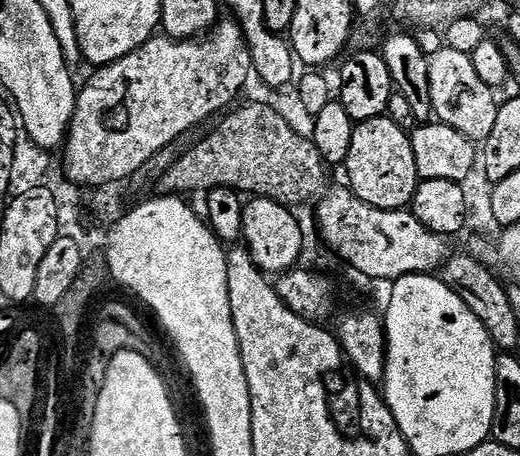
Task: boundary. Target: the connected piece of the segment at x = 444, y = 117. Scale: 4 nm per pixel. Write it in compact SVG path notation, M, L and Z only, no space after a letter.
M444 46L438 53L428 57L428 61L430 72L430 97L433 99L433 112L435 113L436 119L442 124L459 130L459 134L463 134L468 140L484 142L491 134L492 127L495 126L499 100L493 97L496 96L494 89L489 88L487 82L483 82L483 78L479 78L479 74L475 74L472 55L459 53L457 50Z

